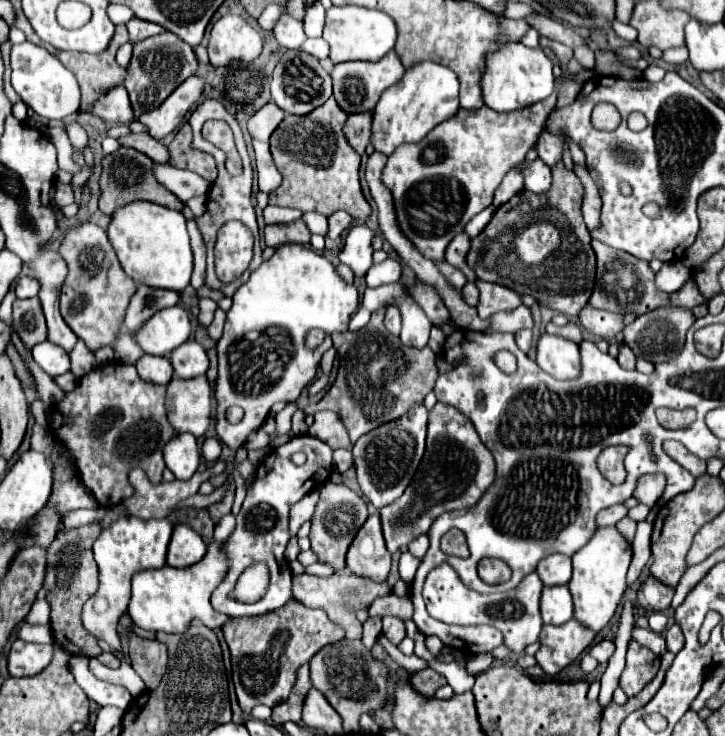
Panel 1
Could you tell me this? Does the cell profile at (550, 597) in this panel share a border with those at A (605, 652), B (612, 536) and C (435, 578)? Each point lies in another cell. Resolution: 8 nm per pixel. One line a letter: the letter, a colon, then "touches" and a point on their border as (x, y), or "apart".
A: apart
B: touches (572, 600)
C: touches (539, 605)

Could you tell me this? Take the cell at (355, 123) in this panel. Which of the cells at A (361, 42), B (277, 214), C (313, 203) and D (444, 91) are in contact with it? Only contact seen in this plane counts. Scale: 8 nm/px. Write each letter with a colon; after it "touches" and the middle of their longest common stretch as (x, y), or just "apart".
A: apart
B: apart
C: touches (346, 135)
D: touches (371, 127)

